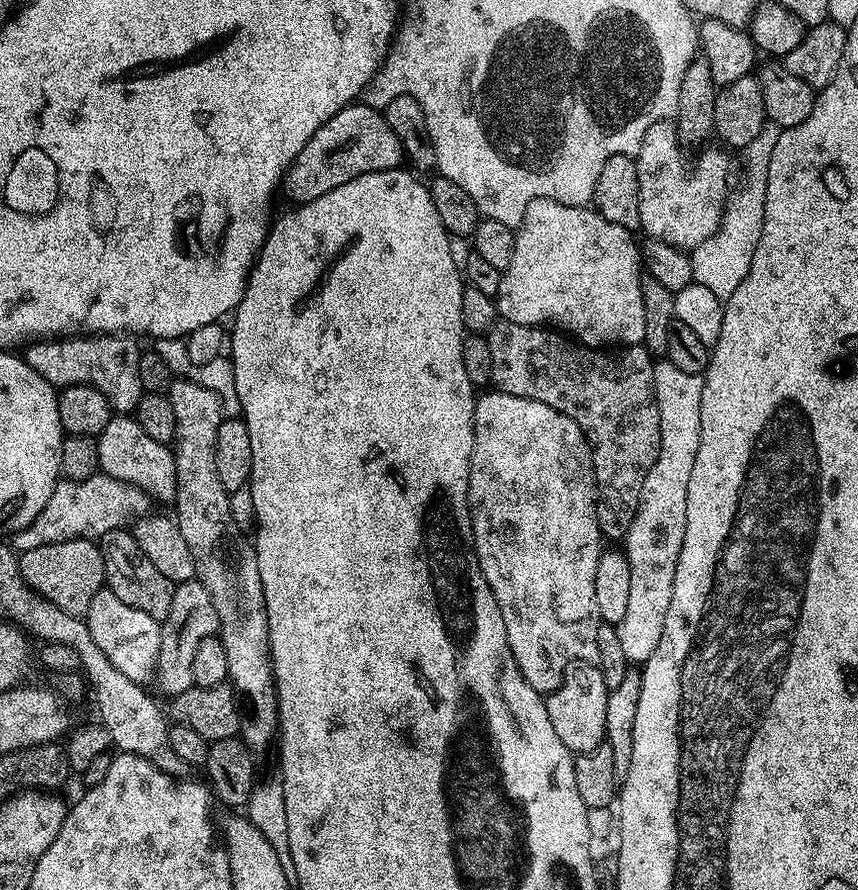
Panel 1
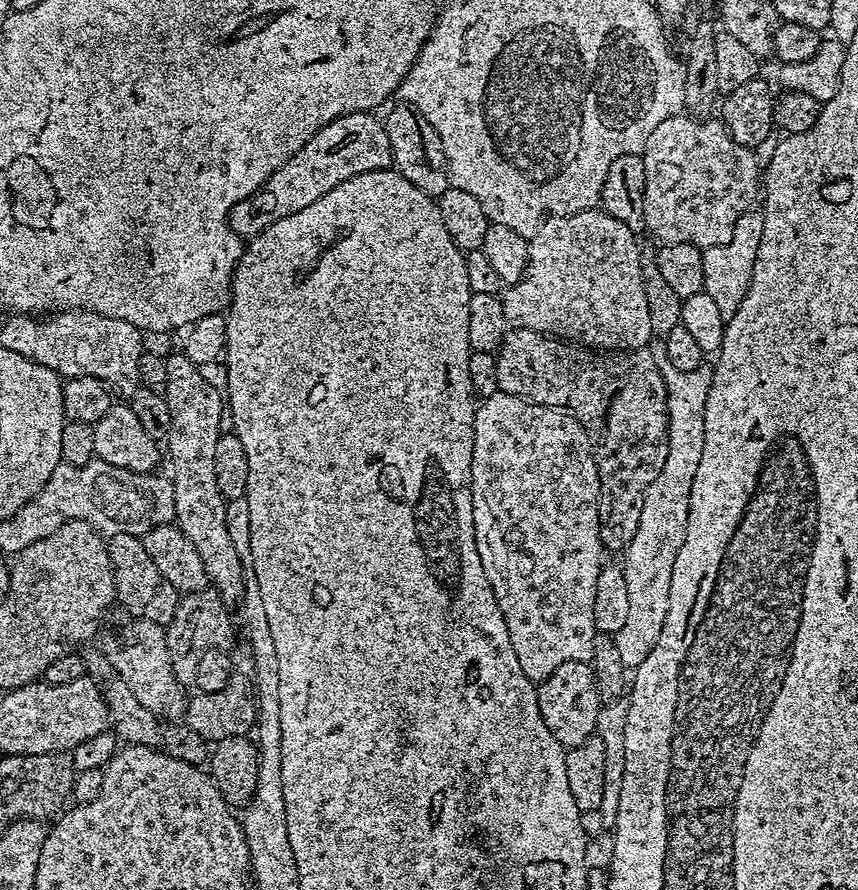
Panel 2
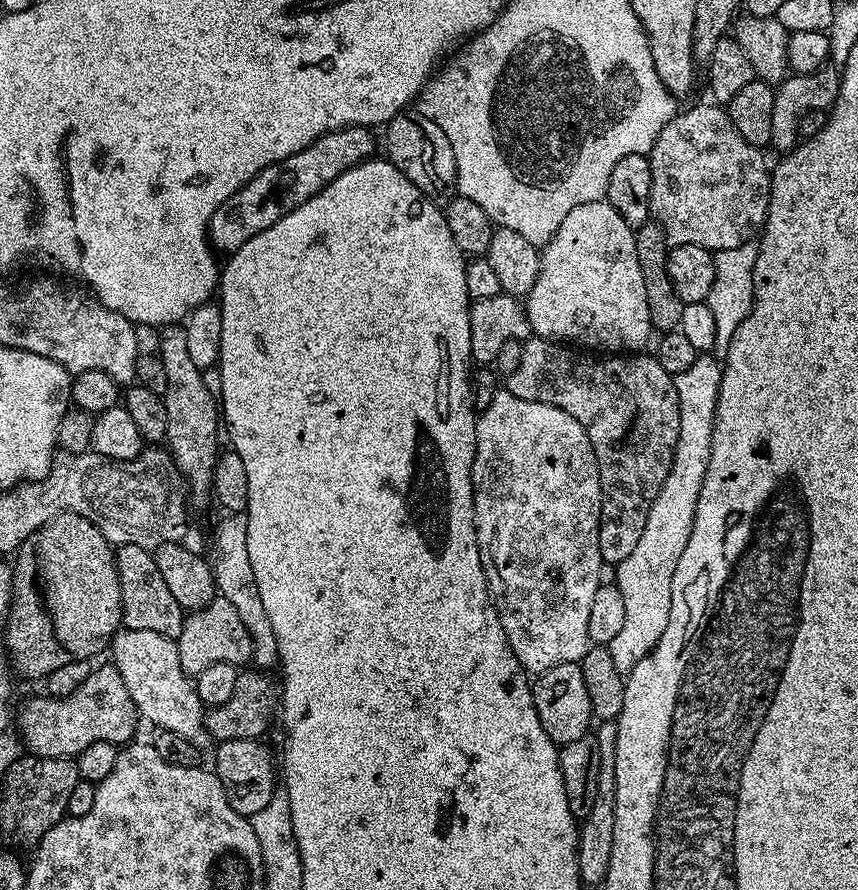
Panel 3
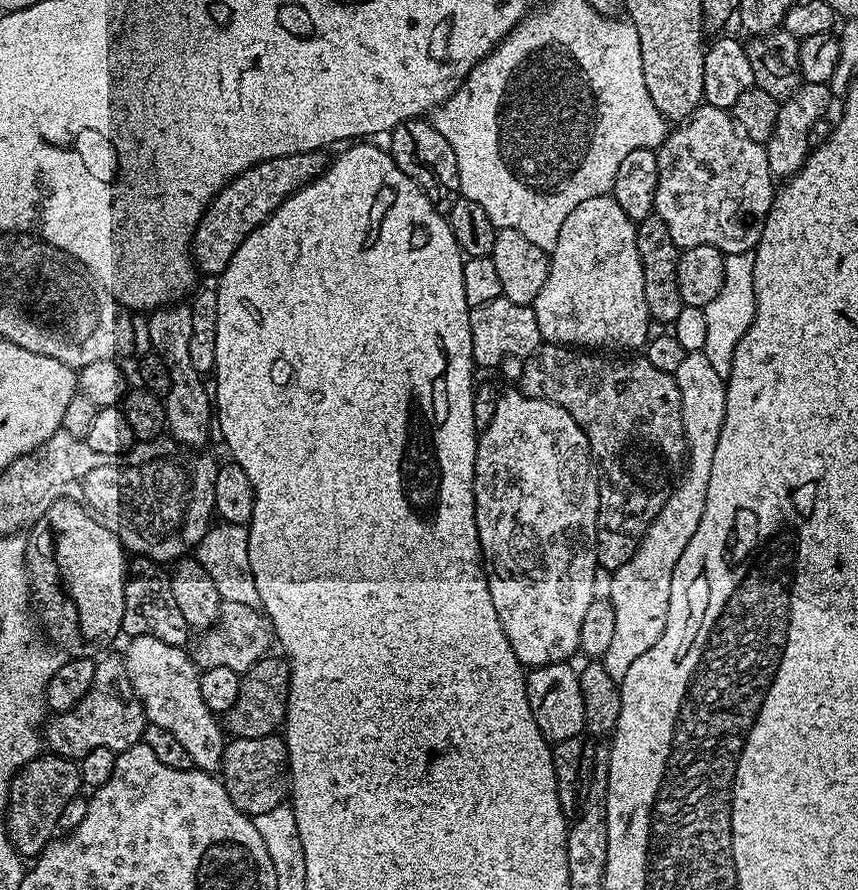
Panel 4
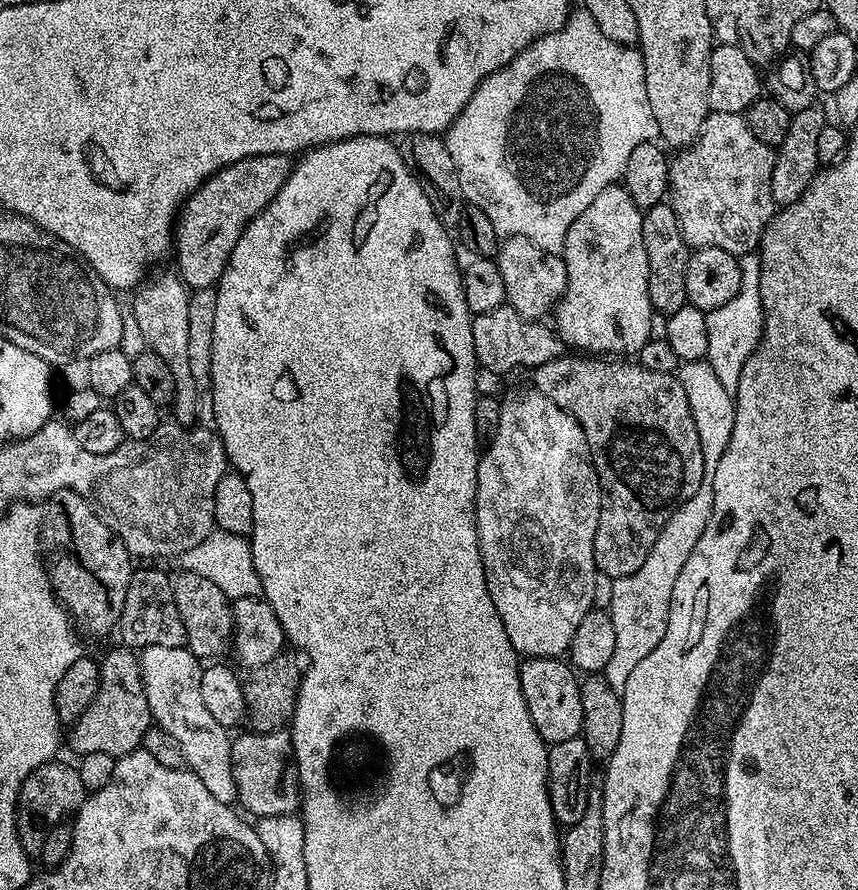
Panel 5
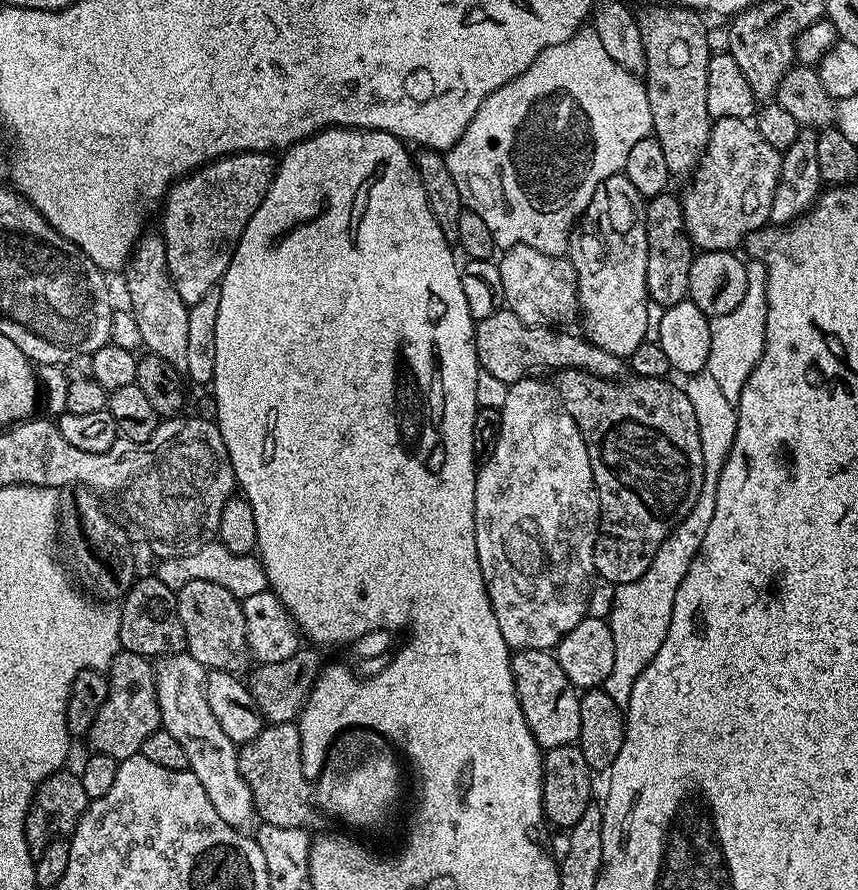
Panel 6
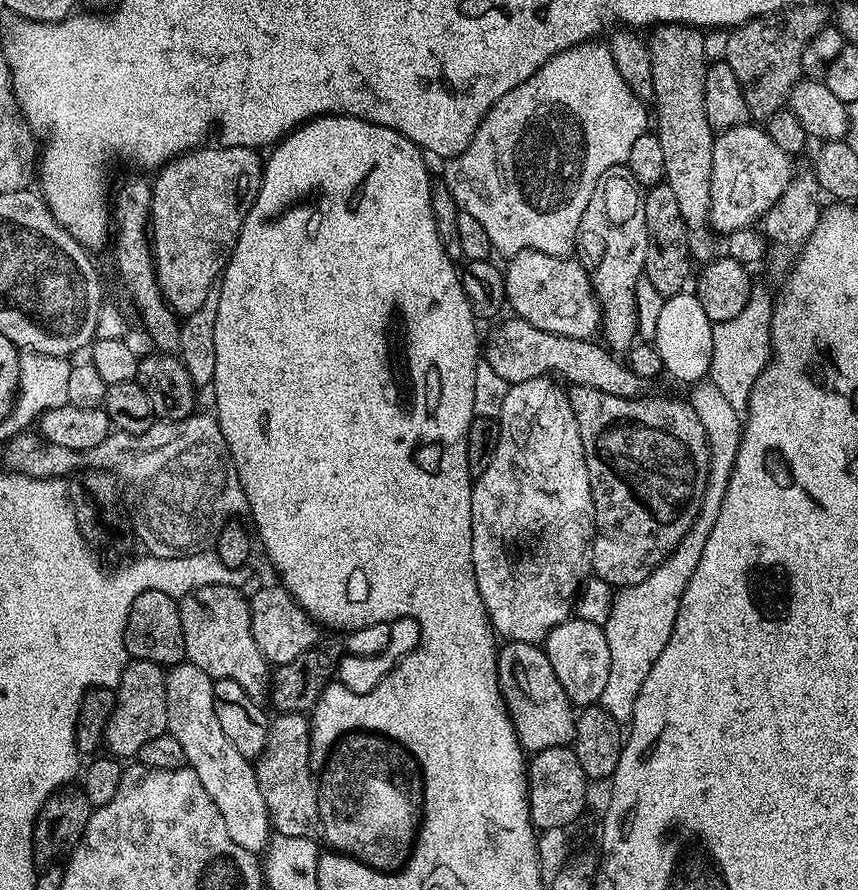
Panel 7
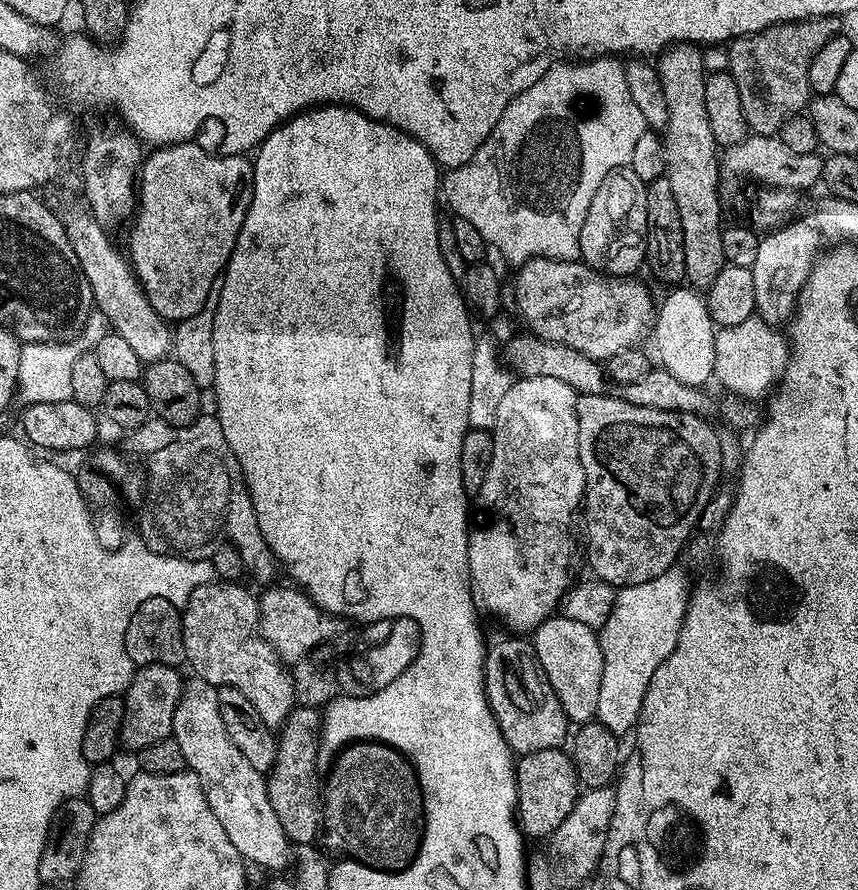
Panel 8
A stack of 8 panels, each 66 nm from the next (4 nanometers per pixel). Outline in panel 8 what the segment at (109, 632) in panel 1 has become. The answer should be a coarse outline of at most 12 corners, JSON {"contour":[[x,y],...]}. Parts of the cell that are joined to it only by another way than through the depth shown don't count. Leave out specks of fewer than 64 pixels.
{"contour":[[185,683],[172,736],[249,865],[294,856],[215,684]]}

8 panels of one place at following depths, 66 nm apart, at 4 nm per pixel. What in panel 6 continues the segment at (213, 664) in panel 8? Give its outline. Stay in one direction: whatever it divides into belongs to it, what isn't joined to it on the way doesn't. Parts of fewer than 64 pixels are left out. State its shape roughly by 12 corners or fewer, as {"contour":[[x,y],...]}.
{"contour":[[218,582],[179,588],[186,651],[205,670],[249,667],[241,597]]}

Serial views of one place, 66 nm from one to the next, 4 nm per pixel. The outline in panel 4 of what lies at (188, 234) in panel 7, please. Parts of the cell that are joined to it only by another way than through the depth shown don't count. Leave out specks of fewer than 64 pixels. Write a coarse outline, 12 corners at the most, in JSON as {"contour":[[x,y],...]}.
{"contour":[[323,151],[247,168],[192,235],[212,278],[282,202],[328,167]]}

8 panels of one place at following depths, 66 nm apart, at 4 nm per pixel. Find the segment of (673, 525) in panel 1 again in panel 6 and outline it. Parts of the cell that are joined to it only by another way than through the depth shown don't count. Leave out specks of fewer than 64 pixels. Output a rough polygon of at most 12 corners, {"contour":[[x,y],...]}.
{"contour":[[706,370],[682,387],[702,438],[702,494],[646,574],[615,589],[614,670],[630,702],[668,636],[674,594],[706,538],[736,405]]}

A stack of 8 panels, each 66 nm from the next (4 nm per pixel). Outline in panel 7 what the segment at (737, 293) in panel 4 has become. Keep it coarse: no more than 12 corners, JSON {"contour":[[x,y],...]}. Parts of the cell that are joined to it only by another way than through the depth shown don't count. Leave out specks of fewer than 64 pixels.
{"contour":[[772,298],[712,326],[708,376],[743,413],[772,351]]}

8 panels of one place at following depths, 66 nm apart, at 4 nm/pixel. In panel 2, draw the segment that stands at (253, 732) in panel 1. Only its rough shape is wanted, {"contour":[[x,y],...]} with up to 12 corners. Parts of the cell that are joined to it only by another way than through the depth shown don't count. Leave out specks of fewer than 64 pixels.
{"contour":[[166,359],[174,523],[225,602],[244,594],[214,449],[226,400]]}

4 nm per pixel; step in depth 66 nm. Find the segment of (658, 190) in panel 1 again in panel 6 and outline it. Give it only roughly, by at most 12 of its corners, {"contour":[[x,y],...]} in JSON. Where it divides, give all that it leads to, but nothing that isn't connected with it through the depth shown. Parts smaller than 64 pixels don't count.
{"contour":[[747,120],[713,123],[682,192],[697,249],[769,223],[781,155]]}

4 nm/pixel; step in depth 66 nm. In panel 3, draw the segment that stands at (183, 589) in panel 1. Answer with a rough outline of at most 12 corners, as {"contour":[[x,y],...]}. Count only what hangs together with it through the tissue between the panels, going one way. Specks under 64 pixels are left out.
{"contour":[[219,594],[189,611],[175,641],[193,678],[214,662],[247,665],[254,638]]}

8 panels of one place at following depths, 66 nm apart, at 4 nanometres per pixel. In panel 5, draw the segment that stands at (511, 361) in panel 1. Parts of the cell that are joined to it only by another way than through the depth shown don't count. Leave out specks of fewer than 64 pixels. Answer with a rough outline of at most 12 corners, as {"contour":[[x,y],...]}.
{"contour":[[562,354],[531,383],[582,426],[594,562],[634,574],[704,475],[686,390]]}

